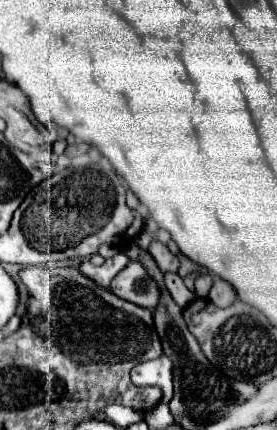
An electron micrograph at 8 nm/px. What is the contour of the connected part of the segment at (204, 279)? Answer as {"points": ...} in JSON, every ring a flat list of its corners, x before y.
{"points":[[204,274,204,276,198,276,196,278,196,296,200,296,200,298,206,298,208,296,208,292,210,292,210,288,212,288,212,276,210,274]]}

